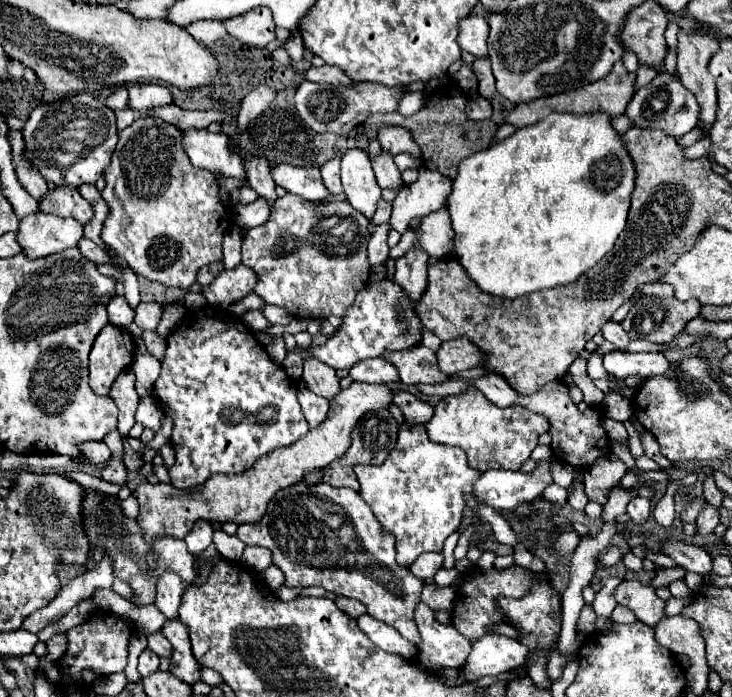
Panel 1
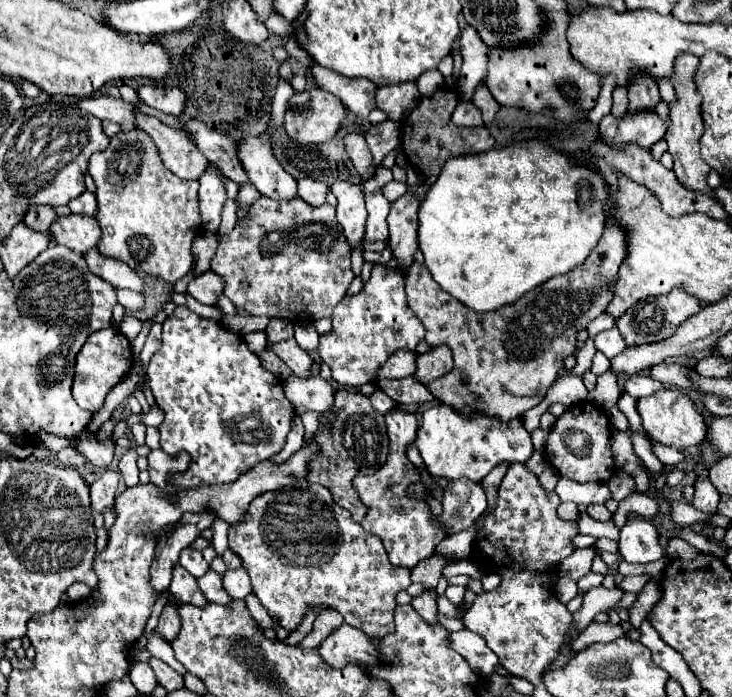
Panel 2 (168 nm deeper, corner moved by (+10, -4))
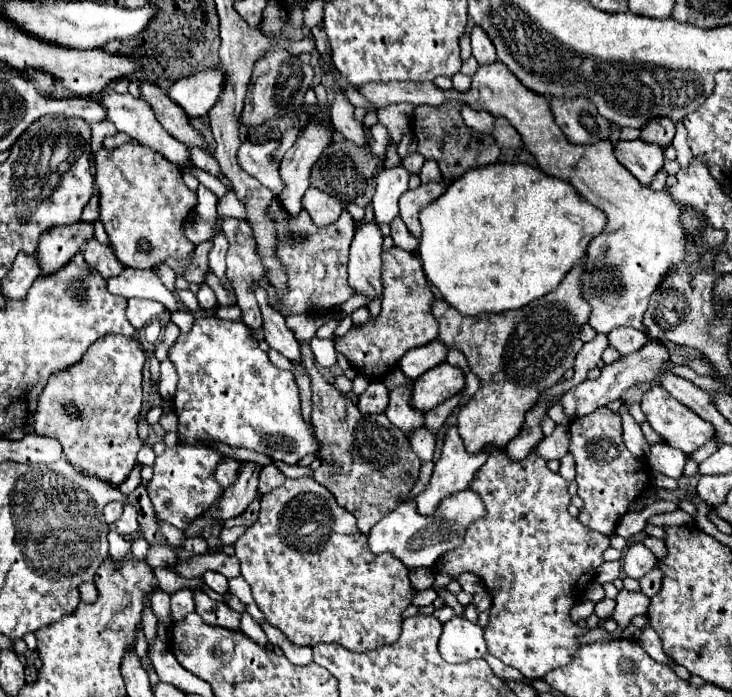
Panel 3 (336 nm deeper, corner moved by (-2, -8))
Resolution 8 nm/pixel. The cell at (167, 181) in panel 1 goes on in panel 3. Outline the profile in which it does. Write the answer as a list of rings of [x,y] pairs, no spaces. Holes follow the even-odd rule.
[[[128,142],[116,150],[102,148],[96,154],[96,186],[100,192],[100,220],[106,228],[116,258],[124,266],[154,268],[168,258],[186,260],[188,256],[194,254],[196,244],[192,244],[184,236],[184,222],[188,214],[194,212],[198,204],[198,196],[182,182],[180,170],[168,160],[164,160],[164,156],[152,152],[152,148],[144,148],[142,144],[134,144],[134,142]]]

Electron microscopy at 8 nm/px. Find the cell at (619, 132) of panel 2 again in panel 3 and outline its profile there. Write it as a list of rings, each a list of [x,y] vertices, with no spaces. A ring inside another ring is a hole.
[[[618,140],[614,146],[616,160],[630,170],[644,186],[650,186],[652,176],[664,164],[664,150],[658,144],[644,144],[644,140]]]

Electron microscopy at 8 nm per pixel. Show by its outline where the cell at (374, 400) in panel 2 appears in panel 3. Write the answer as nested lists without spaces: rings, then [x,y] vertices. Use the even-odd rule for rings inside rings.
[[[372,382],[368,386],[368,390],[360,396],[358,408],[366,414],[386,412],[386,408],[388,408],[388,388],[382,382]]]

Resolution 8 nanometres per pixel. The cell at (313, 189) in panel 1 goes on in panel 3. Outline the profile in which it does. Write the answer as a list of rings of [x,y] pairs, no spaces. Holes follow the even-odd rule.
[[[268,140],[262,144],[246,142],[238,150],[238,164],[256,180],[260,180],[266,188],[280,194],[284,182],[280,180],[280,162],[272,158],[272,150],[278,150],[280,140]]]

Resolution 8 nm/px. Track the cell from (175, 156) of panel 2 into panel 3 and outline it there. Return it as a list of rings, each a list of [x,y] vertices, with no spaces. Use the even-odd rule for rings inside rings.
[[[104,92],[104,94],[100,94],[98,100],[106,106],[106,110],[108,110],[108,120],[112,120],[114,126],[116,126],[120,132],[128,134],[128,136],[134,138],[138,144],[150,146],[152,150],[160,152],[166,160],[170,160],[172,164],[178,166],[178,170],[182,172],[184,184],[186,184],[188,188],[192,188],[192,190],[198,188],[200,182],[198,182],[198,178],[190,172],[190,168],[194,168],[194,164],[192,164],[192,160],[190,160],[190,150],[188,150],[182,142],[178,142],[174,136],[170,136],[168,132],[164,132],[162,124],[156,120],[152,108],[148,108],[148,102],[138,100],[138,98],[134,98],[132,94],[118,94],[118,92]]]

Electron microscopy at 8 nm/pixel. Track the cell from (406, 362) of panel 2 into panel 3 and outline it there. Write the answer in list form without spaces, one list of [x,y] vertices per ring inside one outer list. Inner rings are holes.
[[[434,340],[428,346],[420,346],[420,348],[410,350],[408,354],[404,354],[400,360],[400,368],[410,380],[416,380],[430,368],[442,364],[446,360],[446,352],[448,352],[448,348],[440,340]]]

